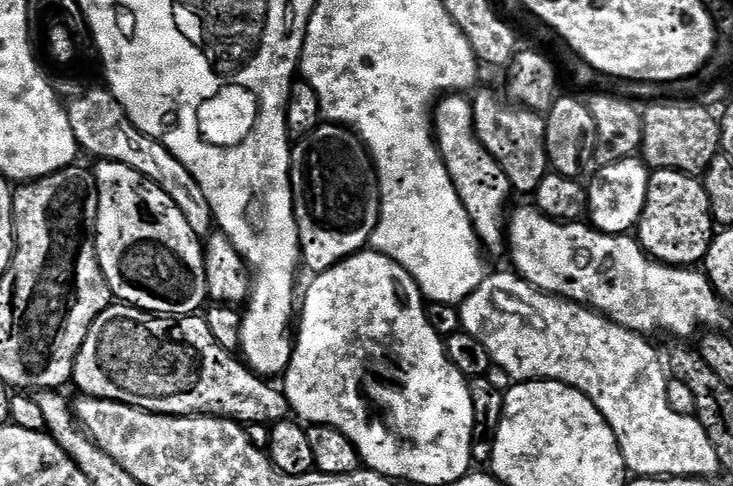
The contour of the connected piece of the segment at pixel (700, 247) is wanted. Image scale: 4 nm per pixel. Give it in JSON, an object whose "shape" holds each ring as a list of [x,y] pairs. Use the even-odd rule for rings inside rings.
{"shape":[[[655,169],[648,177],[646,206],[638,225],[638,239],[645,252],[662,264],[696,266],[712,245],[713,235],[711,200],[703,183],[684,172]]]}

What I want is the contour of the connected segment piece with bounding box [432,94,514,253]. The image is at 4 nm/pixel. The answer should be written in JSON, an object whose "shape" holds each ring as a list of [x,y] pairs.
{"shape":[[[445,94],[440,97],[432,118],[436,145],[440,147],[440,156],[458,190],[458,198],[462,198],[462,206],[466,206],[466,214],[470,214],[470,222],[481,245],[489,253],[503,253],[510,215],[508,199],[514,196],[514,189],[510,178],[506,178],[506,170],[502,170],[486,146],[482,146],[474,126],[472,100],[466,97],[464,94]]]}

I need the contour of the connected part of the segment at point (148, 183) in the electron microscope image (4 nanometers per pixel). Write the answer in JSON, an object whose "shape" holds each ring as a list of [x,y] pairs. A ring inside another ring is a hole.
{"shape":[[[101,160],[95,166],[97,168],[94,168],[94,175],[96,178],[96,189],[98,190],[98,214],[96,215],[96,226],[94,229],[96,257],[100,263],[102,274],[110,286],[113,297],[117,301],[132,305],[133,308],[141,308],[143,312],[154,312],[158,316],[197,315],[201,311],[200,307],[206,302],[209,303],[210,300],[208,294],[208,275],[204,269],[206,252],[203,247],[200,249],[200,244],[202,244],[201,237],[196,236],[194,230],[190,230],[190,222],[186,222],[186,214],[182,214],[182,210],[178,210],[178,206],[172,201],[170,194],[166,194],[166,190],[159,188],[150,178],[138,174],[138,170],[134,170],[122,162],[114,162],[113,160]]]}

